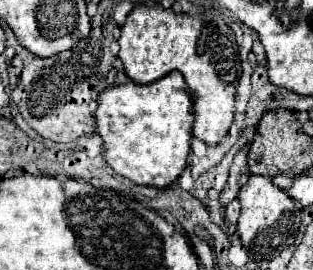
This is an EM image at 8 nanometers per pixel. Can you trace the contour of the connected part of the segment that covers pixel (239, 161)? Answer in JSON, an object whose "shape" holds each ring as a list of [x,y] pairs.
{"shape":[[[244,147],[244,149],[240,149],[240,151],[236,153],[236,157],[234,157],[234,163],[232,163],[232,167],[230,167],[228,183],[226,183],[226,187],[222,189],[222,193],[220,193],[220,203],[222,203],[222,205],[230,203],[230,201],[236,197],[238,189],[240,189],[240,187],[248,181],[248,177],[250,177],[248,165],[246,165],[246,159],[248,159],[246,155],[248,155],[248,149]]]}

